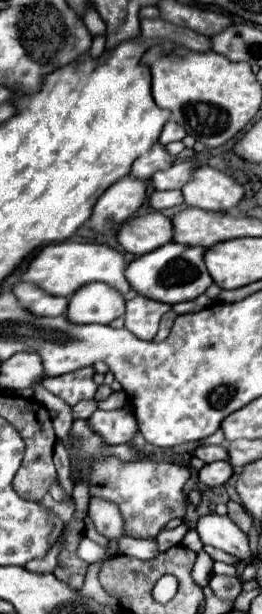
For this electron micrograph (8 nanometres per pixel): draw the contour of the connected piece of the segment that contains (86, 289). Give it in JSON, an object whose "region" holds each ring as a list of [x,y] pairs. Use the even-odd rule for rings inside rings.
{"region":[[[89,282],[69,298],[67,320],[73,324],[109,324],[125,314],[125,300],[103,282]]]}

